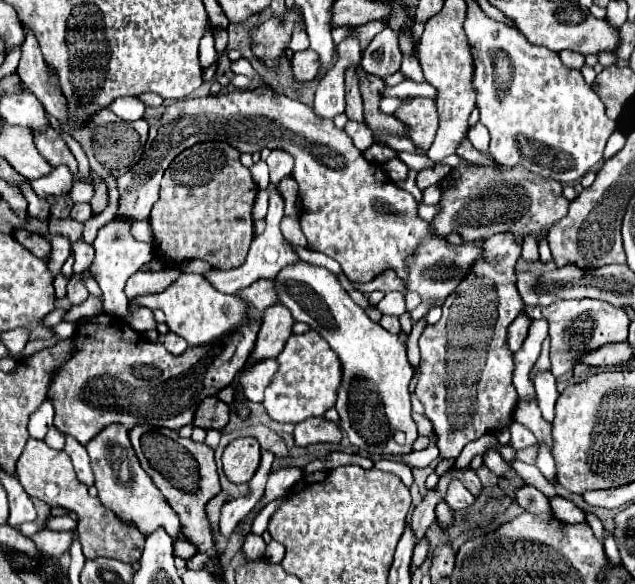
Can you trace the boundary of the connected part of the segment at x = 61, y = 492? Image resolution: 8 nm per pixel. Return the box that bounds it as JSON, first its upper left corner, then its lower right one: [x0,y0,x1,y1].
[16,439,146,565]

